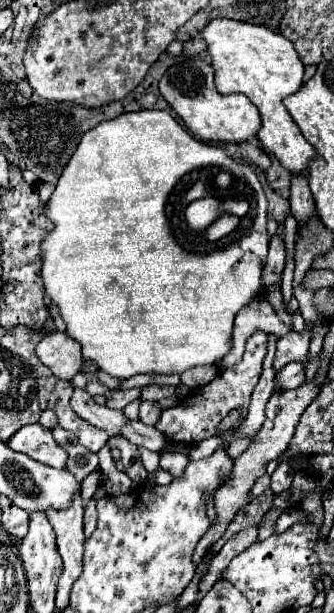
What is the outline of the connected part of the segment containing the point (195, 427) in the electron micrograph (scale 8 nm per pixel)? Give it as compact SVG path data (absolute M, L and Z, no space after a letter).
M255 331L249 339L247 339L247 349L243 359L221 371L211 383L207 383L205 387L199 387L191 393L191 401L183 401L175 407L163 409L161 419L157 421L157 429L173 439L173 441L181 441L181 443L189 443L195 445L199 441L205 441L209 437L215 437L219 433L219 423L231 413L231 411L239 411L239 419L245 419L247 413L247 405L251 401L251 393L259 381L259 373L263 367L263 359L267 355L267 333L265 331Z

